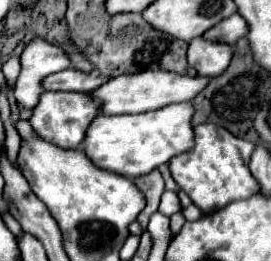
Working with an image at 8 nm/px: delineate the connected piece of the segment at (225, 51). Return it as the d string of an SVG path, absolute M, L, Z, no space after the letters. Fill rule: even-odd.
M201 37L189 41L187 63L197 71L199 77L215 77L223 73L231 61L233 47L225 43L211 43Z

